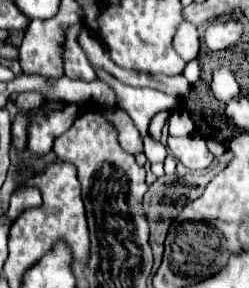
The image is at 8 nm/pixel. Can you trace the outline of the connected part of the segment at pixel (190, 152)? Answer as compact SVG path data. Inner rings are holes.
M170 136L168 148L176 156L176 160L182 162L190 170L204 170L214 160L214 156L206 148L206 142L200 138L192 138L192 136L174 138L174 136Z

